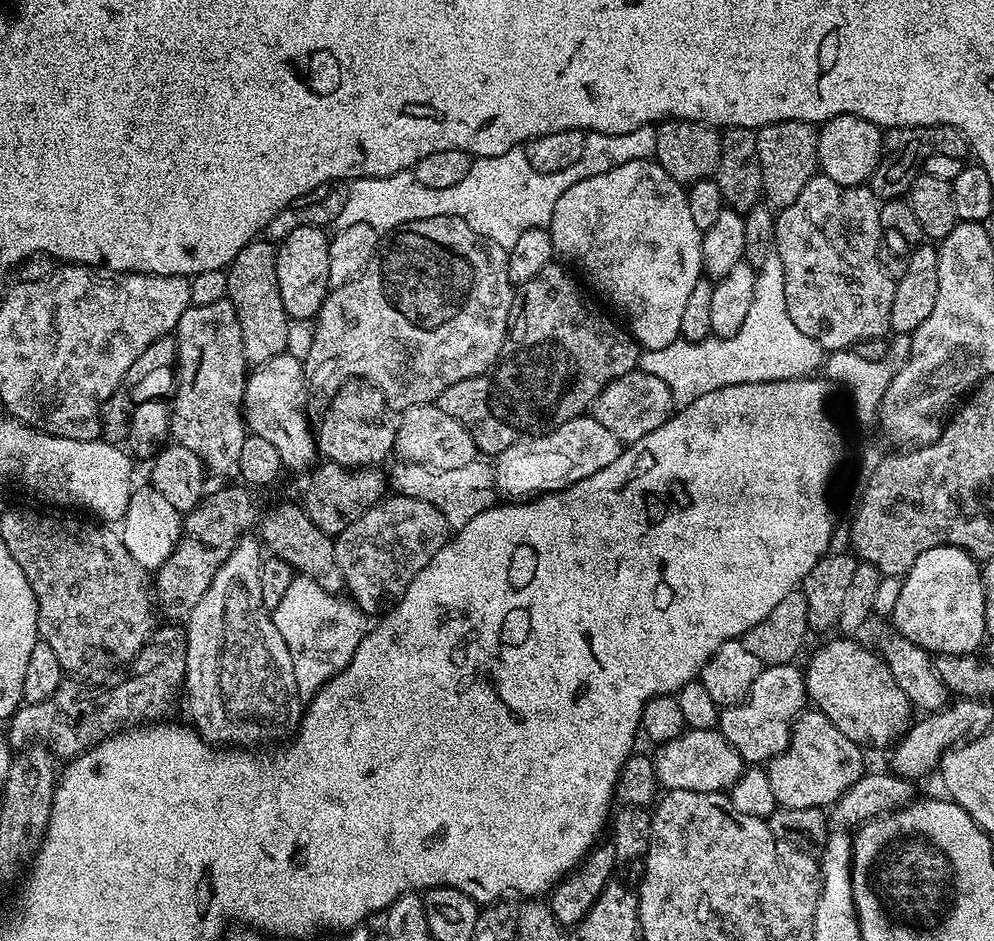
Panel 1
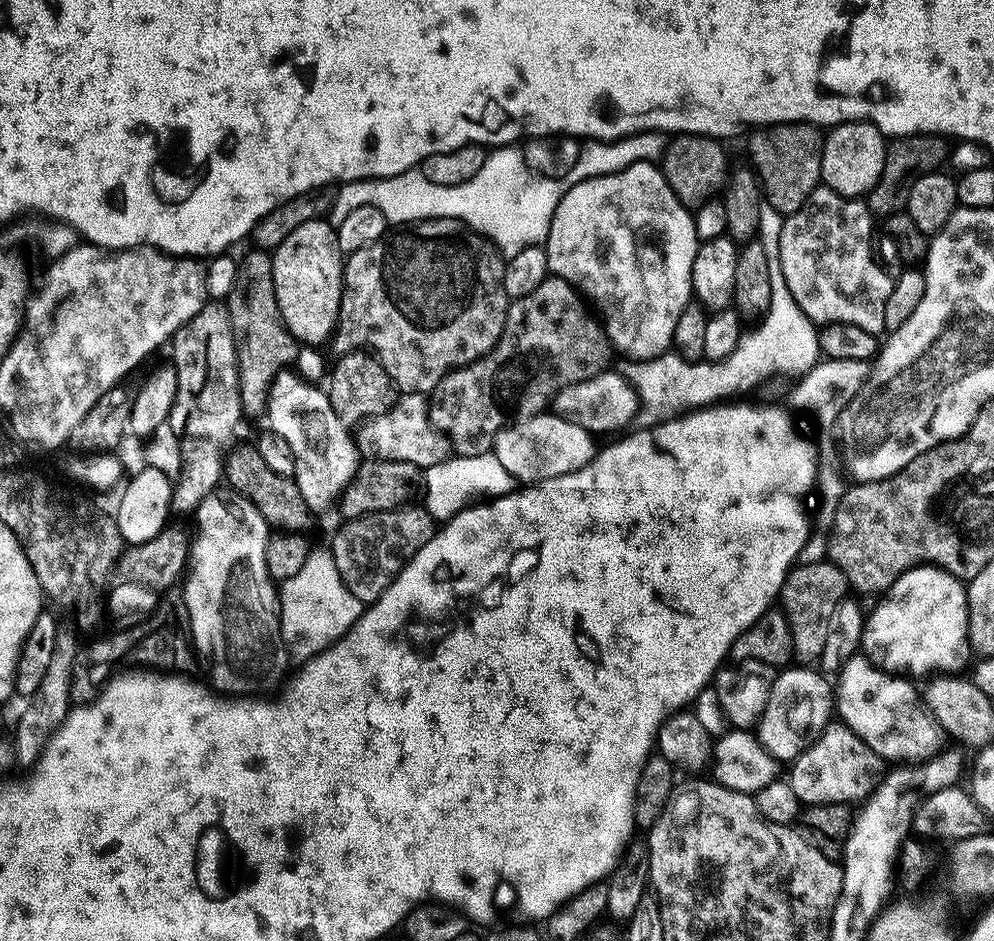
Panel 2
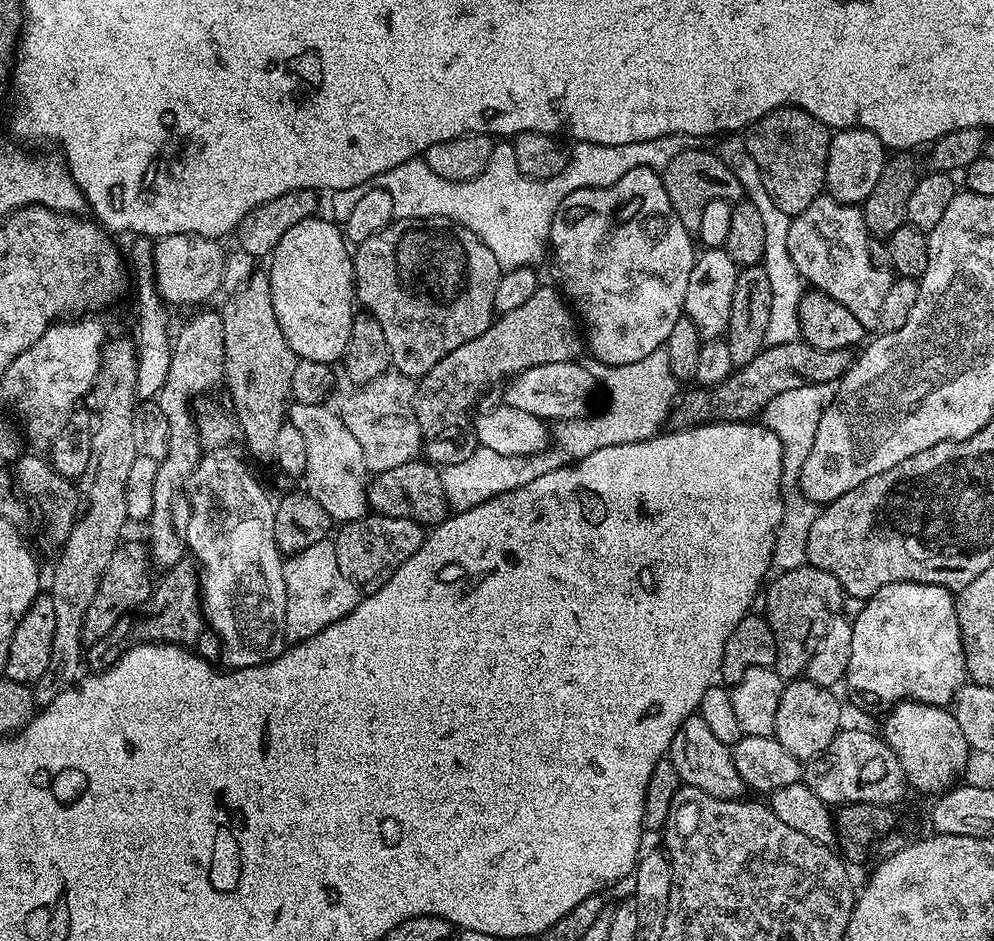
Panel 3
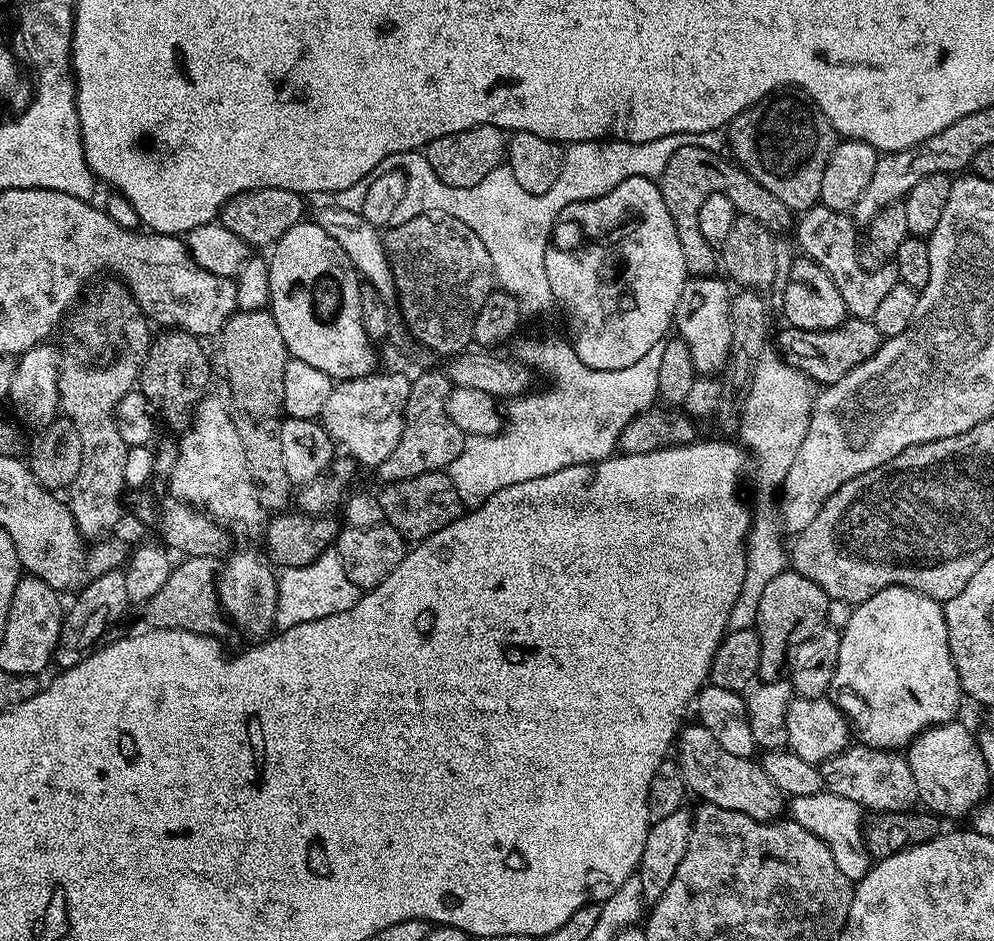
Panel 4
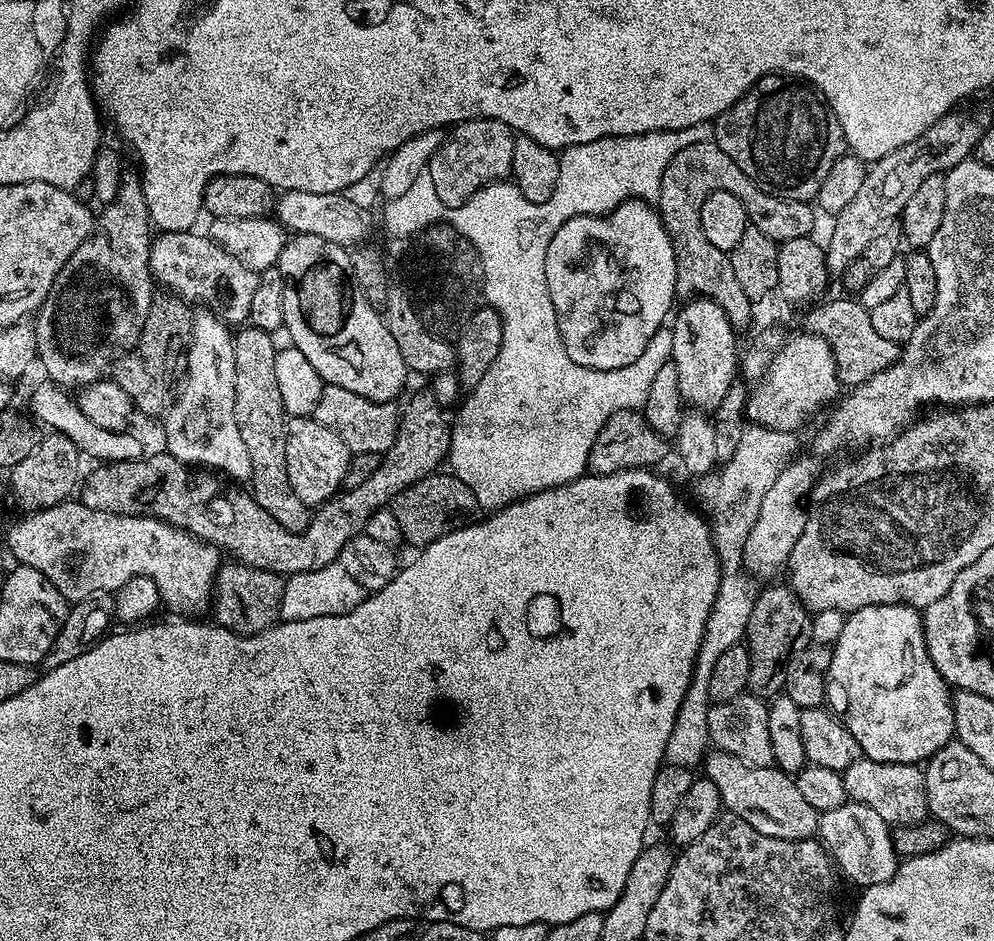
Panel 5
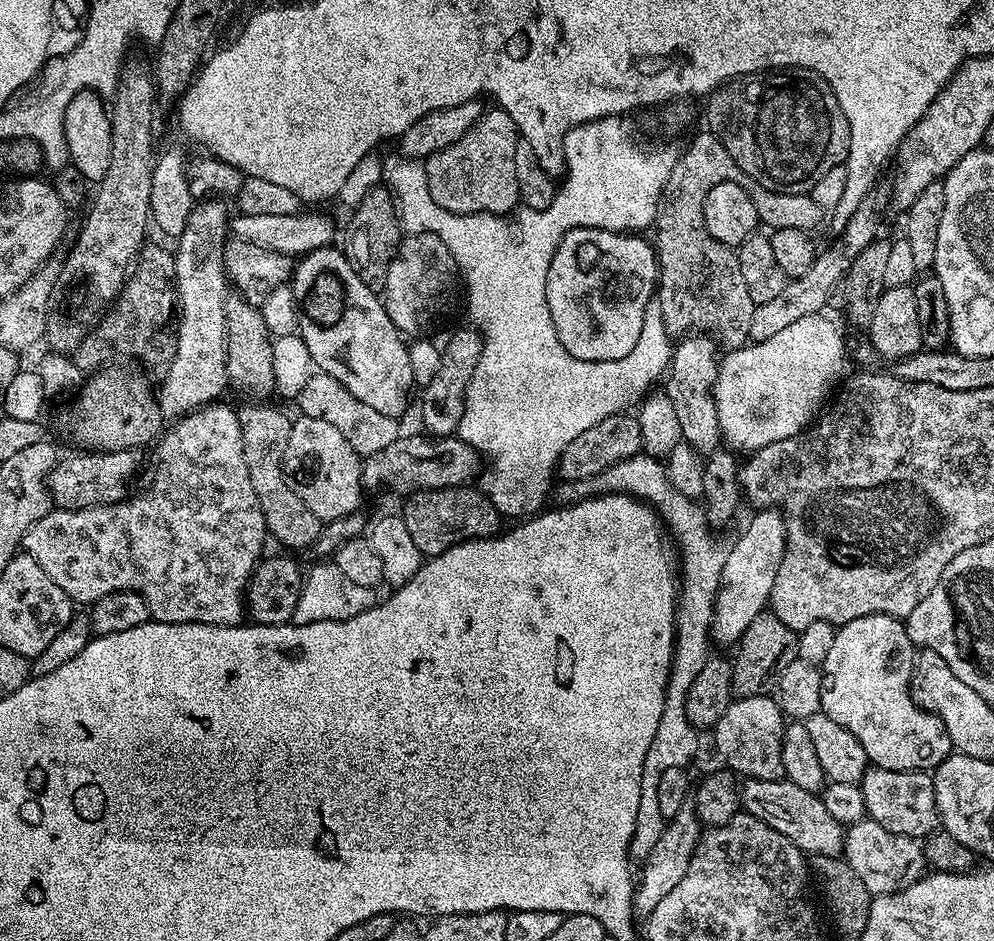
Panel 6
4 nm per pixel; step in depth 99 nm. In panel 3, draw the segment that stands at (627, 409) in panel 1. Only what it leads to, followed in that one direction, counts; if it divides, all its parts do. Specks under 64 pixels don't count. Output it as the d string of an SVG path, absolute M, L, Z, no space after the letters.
M567 360L527 368L525 372L519 372L503 385L503 403L514 406L514 410L526 410L526 414L534 414L545 422L581 420L593 411L592 399L595 398L596 392L598 393L597 373L592 373L582 365L583 363L575 360Z

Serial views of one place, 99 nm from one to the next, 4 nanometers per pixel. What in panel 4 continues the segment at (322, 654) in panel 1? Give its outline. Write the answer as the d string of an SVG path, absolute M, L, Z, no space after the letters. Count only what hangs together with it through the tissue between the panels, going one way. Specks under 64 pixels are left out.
M334 550L322 553L306 566L290 566L277 575L278 606L276 628L293 628L302 622L314 622L318 618L330 618L330 614L342 614L359 602L362 589L354 586L342 567L342 558Z

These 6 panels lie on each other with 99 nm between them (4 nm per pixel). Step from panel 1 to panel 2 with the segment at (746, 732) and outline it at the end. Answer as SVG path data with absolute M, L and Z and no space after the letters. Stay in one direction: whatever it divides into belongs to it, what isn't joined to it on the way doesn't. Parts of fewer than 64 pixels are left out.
M812 666L792 667L775 673L766 710L754 729L760 745L779 762L797 760L834 716L834 688L829 677Z

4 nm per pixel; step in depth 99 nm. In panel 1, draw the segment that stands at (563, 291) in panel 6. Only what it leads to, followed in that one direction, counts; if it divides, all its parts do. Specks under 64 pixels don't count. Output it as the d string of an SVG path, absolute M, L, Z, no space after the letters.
M655 159L639 160L638 162L626 162L626 166L618 166L606 174L594 174L585 180L574 182L562 198L554 206L554 214L550 225L552 233L552 251L557 261L563 262L569 269L575 270L582 277L583 283L593 288L600 296L609 296L612 304L628 319L627 331L632 333L636 343L644 350L662 350L662 346L670 346L670 342L680 339L680 327L682 326L682 310L690 294L694 291L694 282L702 278L702 250L700 249L701 233L698 226L694 226L688 205L688 194L685 185L679 184Z

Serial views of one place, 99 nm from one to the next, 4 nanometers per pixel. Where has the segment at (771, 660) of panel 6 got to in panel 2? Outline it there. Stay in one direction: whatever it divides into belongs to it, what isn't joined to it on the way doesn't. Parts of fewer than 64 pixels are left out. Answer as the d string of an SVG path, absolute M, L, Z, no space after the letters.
M827 559L813 564L797 563L789 571L780 591L778 604L788 619L792 651L797 661L812 662L819 658L822 646L826 646L826 629L830 626L830 618L838 607L838 602L845 600L849 592L849 582L840 567Z

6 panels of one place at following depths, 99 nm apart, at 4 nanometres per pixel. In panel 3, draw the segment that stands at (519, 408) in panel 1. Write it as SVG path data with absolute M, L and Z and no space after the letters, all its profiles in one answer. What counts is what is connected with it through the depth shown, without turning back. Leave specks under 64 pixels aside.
M537 287L534 295L522 302L518 310L497 315L478 338L462 342L458 350L450 350L442 362L430 366L428 373L419 377L414 410L420 427L422 452L431 463L447 466L466 462L466 458L476 452L472 407L488 384L499 385L527 368L546 366L548 362L581 359L580 351L583 353L586 348L581 325L567 299L552 288Z

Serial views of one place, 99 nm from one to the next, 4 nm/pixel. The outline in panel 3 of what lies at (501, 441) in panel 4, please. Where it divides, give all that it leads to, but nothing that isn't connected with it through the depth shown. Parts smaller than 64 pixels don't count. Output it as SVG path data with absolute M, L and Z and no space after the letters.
M663 347L654 350L654 354L646 354L646 358L638 362L609 364L606 372L608 376L601 375L598 384L603 391L604 388L608 391L608 405L600 413L597 411L586 415L581 420L557 423L554 428L554 447L551 450L538 452L535 456L507 456L494 454L494 450L489 448L477 447L476 452L466 458L466 462L447 465L440 477L442 490L446 490L449 509L453 513L465 512L474 506L485 504L498 494L526 486L550 470L586 458L594 454L594 450L602 450L606 446L622 446L626 442L642 442L657 435L678 399L678 381L670 370L670 358L666 358L666 350Z

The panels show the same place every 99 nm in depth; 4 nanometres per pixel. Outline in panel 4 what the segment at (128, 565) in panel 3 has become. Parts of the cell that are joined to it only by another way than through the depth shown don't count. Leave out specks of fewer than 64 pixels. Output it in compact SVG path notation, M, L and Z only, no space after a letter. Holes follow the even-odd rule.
M123 571L107 572L90 581L75 593L76 601L67 605L58 638L54 664L63 670L82 662L105 639L104 631L123 614L129 611L130 601L126 592L126 578ZM101 639L101 640L100 640ZM100 640L100 641L99 641Z

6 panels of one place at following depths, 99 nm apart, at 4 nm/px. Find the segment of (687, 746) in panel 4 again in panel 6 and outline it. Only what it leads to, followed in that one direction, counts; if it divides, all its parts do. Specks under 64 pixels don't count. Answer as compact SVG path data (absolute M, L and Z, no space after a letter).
M783 778L772 781L745 779L742 784L742 808L747 815L758 818L766 822L766 826L778 830L778 834L786 834L786 838L790 838L790 842L794 842L794 846L798 846L805 854L839 857L844 851L845 825L839 824L830 816L817 793L802 790L802 786L794 786L789 780Z

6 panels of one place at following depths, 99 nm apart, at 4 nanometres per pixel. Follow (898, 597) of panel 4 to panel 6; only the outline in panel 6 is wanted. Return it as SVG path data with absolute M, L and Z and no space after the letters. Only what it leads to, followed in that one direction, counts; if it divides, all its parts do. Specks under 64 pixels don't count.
M874 614L841 624L835 629L835 633L830 652L822 663L820 710L834 718L838 726L850 730L850 734L854 734L858 742L862 742L862 750L866 750L869 761L875 767L886 770L918 772L935 769L946 757L953 755L950 734L946 734L942 718L932 712L925 712L912 701L910 685L914 667L914 645L908 636L905 621L895 616Z

